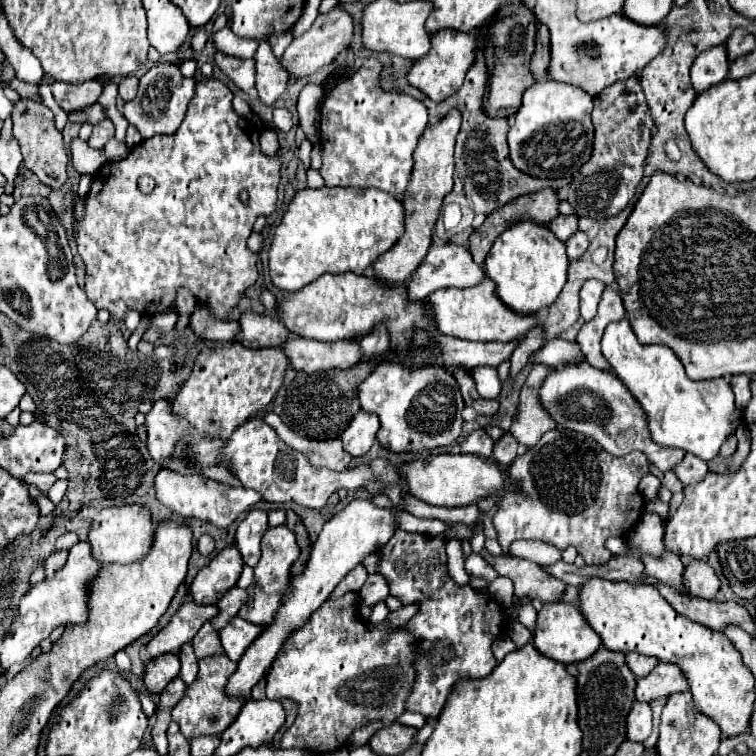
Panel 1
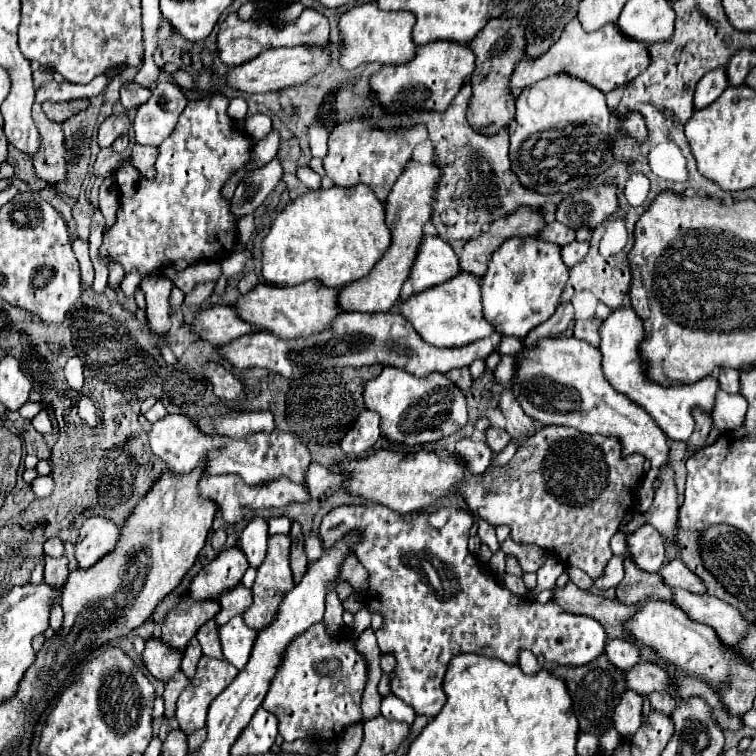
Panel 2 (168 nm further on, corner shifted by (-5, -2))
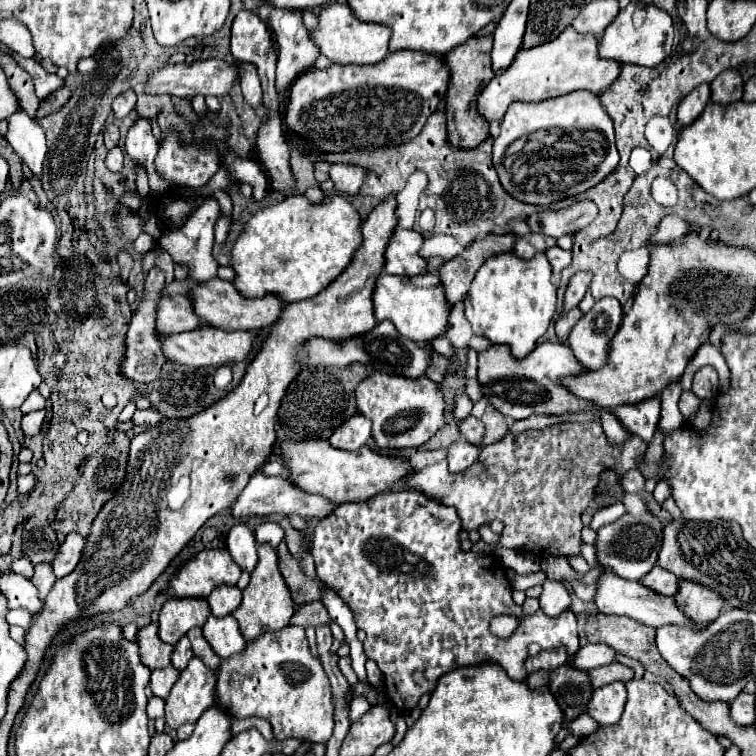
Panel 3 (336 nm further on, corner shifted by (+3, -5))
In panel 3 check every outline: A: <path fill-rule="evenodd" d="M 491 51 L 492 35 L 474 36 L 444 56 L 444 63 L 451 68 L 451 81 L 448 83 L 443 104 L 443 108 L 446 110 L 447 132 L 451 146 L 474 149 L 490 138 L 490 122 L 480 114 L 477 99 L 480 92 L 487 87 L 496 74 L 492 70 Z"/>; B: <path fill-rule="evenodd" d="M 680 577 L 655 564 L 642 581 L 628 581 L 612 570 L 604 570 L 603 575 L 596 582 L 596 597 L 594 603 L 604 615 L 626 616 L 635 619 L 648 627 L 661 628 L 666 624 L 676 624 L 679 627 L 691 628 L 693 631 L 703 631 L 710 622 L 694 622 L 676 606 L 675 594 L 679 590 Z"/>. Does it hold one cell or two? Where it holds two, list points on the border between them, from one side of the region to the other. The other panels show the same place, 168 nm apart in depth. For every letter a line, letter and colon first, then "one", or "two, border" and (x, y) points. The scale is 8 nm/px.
A: one
B: two, border (639, 582), (657, 593), (673, 596)

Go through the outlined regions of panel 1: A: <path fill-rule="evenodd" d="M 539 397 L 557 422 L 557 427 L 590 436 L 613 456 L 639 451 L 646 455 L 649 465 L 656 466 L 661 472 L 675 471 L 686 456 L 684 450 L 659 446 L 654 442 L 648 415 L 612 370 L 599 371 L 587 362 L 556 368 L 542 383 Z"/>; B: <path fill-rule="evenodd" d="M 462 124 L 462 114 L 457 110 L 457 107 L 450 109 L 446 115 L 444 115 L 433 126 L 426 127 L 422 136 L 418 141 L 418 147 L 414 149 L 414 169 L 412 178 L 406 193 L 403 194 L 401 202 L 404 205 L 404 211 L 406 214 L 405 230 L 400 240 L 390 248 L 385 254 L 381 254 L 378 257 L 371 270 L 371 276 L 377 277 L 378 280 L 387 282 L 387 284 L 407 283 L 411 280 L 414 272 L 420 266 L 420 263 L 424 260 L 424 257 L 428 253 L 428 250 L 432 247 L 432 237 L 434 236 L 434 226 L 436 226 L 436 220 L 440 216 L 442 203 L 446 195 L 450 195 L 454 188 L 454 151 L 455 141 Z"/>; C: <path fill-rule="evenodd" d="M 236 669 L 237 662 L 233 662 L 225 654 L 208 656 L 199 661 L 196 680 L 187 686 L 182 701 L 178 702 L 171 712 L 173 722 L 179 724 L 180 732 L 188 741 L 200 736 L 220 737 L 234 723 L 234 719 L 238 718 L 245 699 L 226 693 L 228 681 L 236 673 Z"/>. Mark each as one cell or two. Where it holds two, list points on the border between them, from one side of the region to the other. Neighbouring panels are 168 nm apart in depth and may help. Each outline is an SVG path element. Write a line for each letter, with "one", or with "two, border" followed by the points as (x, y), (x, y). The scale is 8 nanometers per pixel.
A: one
B: one
C: one

